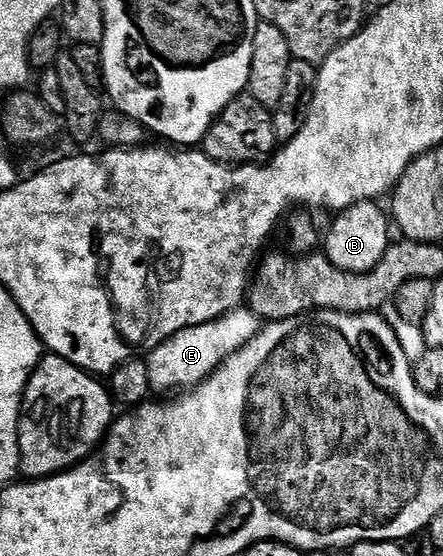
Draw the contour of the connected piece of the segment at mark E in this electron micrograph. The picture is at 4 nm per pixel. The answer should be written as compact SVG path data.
M242 306L230 310L223 318L190 326L171 337L165 345L152 351L149 368L152 375L157 377L158 383L160 380L163 384L177 388L176 390L194 388L210 378L228 356L247 346L249 340L255 338L262 327L262 319L250 307Z

